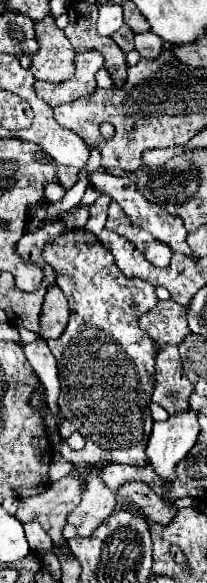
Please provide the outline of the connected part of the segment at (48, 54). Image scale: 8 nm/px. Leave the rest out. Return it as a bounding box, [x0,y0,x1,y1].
[31,16,75,82]

